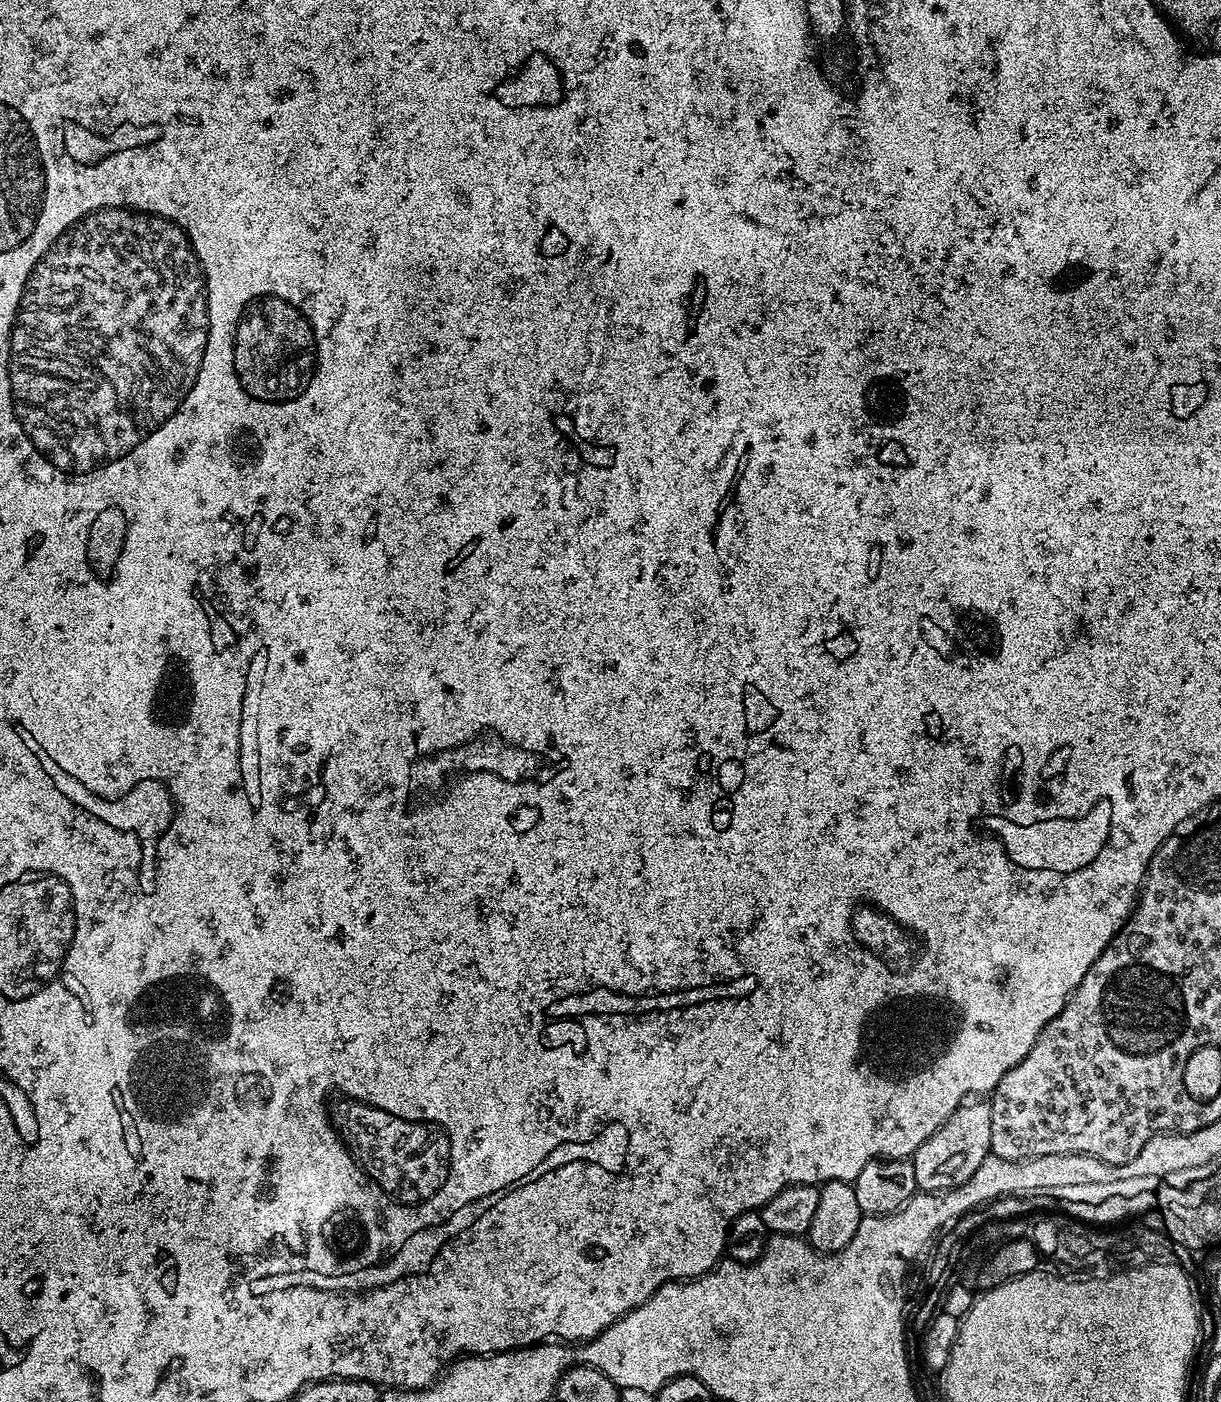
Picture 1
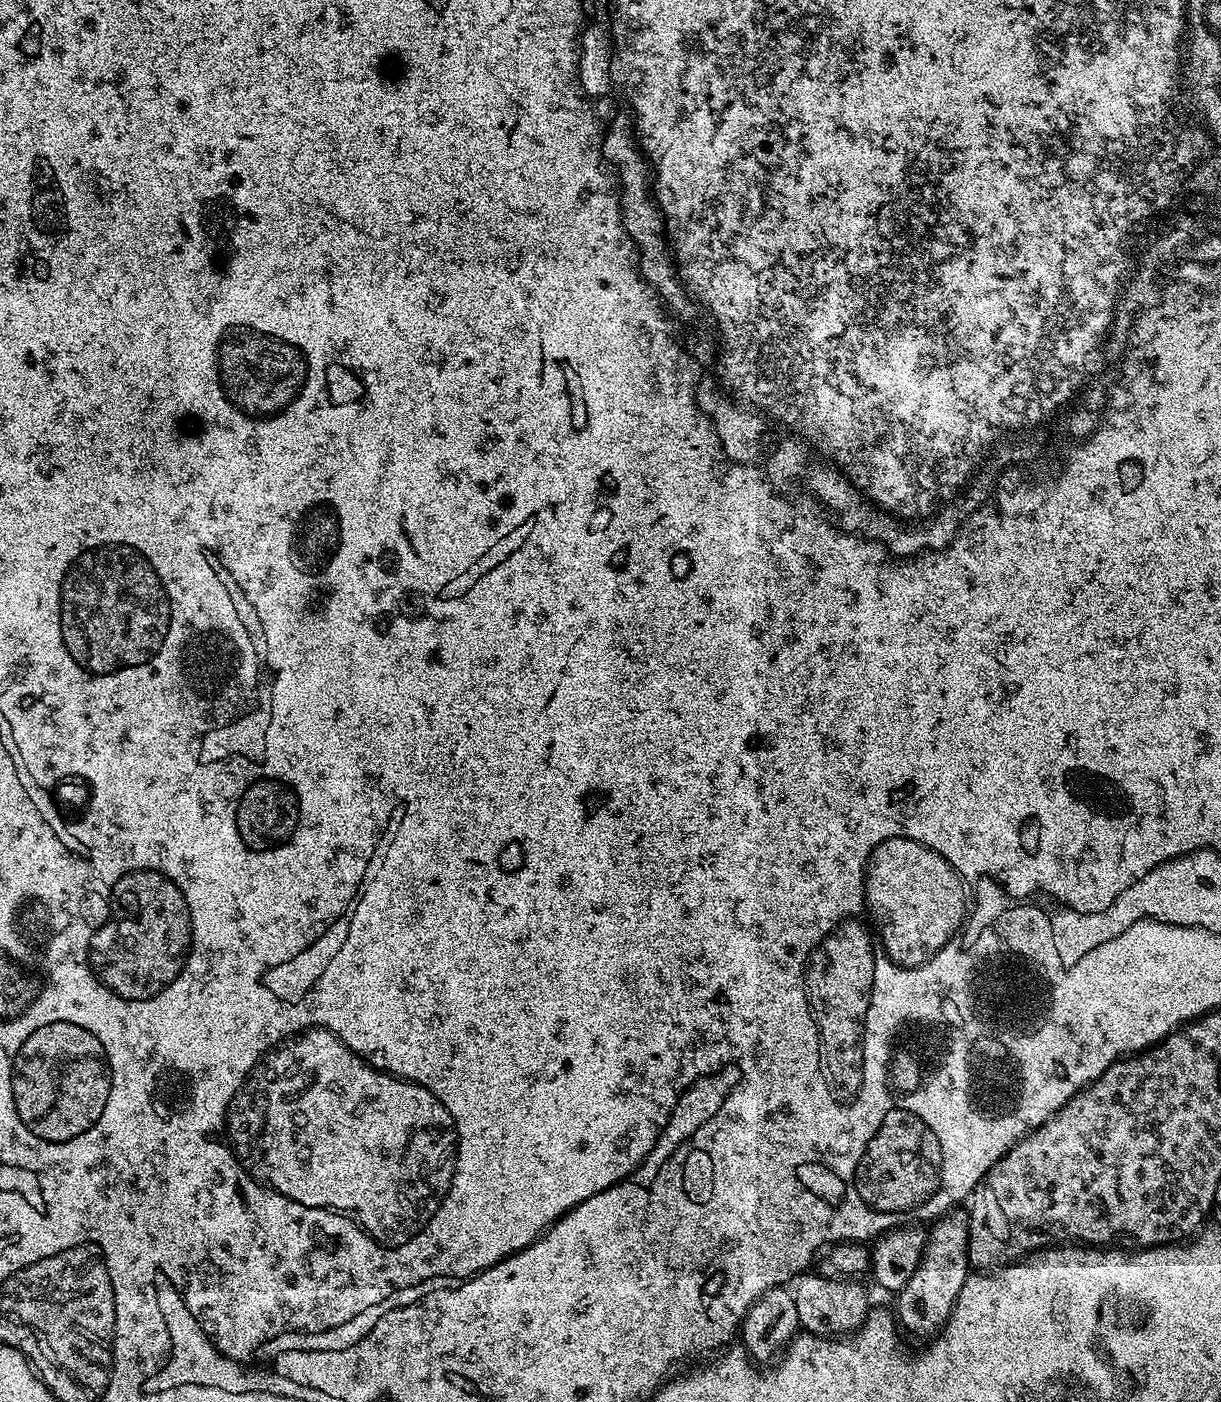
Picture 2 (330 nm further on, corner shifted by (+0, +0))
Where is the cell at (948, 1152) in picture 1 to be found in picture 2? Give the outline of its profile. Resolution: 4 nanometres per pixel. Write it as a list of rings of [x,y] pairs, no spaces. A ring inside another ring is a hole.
[[[949,1210],[939,1217],[927,1229],[924,1242],[924,1253],[918,1262],[918,1270],[914,1270],[914,1278],[906,1282],[906,1286],[898,1293],[900,1312],[898,1320],[912,1332],[935,1333],[948,1320],[952,1307],[956,1305],[958,1294],[970,1275],[968,1262],[969,1213]]]

